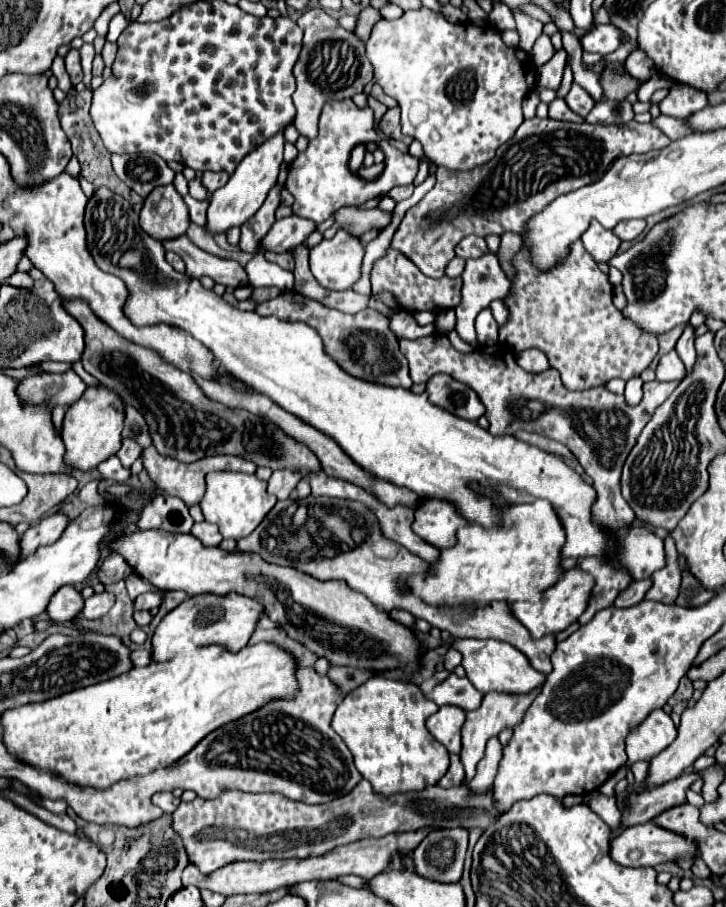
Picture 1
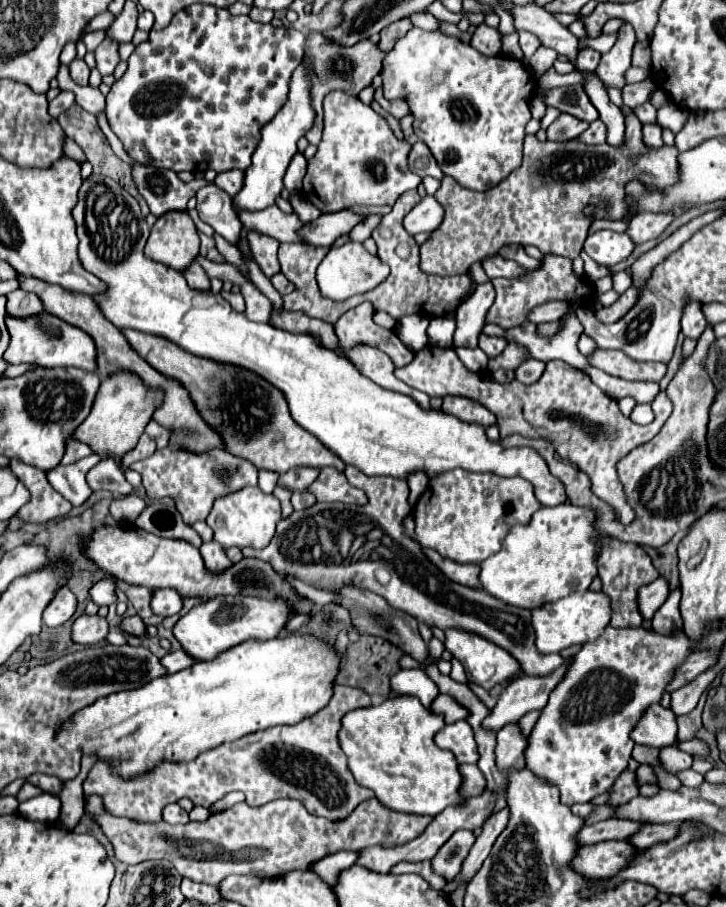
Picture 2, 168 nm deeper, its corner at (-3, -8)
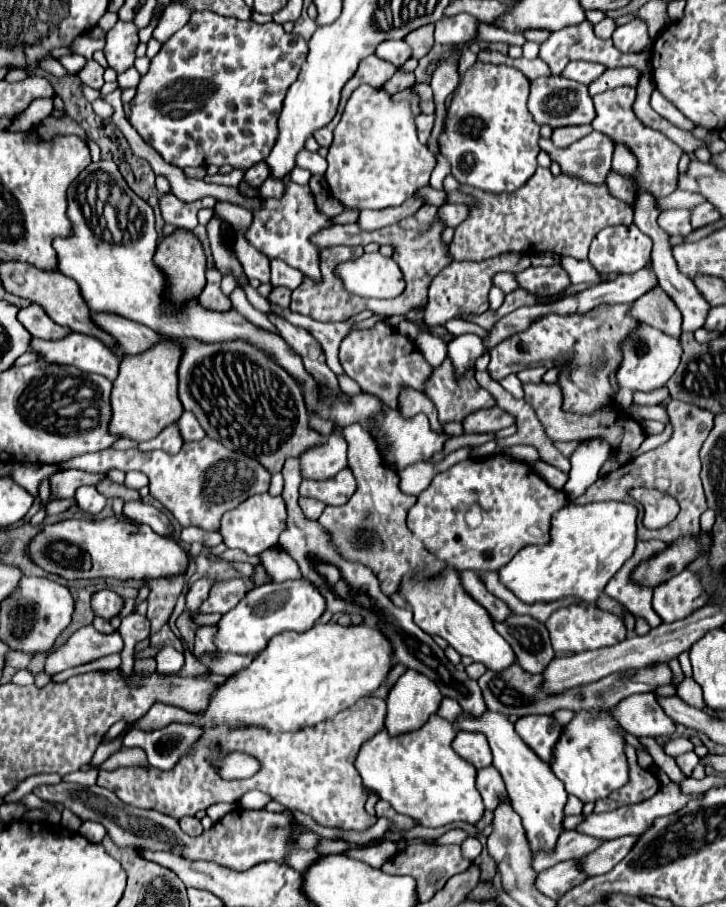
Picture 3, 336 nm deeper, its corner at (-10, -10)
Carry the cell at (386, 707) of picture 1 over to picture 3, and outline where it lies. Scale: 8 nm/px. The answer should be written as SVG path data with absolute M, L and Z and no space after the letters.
M434 714L420 730L394 738L390 738L386 730L376 734L362 746L356 768L364 784L372 788L380 800L390 802L398 814L410 816L420 826L440 828L452 822L474 826L484 816L484 804L476 790L476 768L454 752L454 738L454 724Z

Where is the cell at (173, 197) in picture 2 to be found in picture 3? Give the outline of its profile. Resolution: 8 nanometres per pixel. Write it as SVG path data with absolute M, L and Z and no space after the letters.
M166 194L160 198L160 210L166 224L174 224L184 230L194 230L198 226L196 212L202 208L202 200L182 202L174 194Z

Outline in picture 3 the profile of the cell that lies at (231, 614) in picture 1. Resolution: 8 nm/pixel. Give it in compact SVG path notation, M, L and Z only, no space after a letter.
M306 578L286 580L282 584L268 582L252 588L246 598L218 622L218 634L214 638L220 652L232 654L258 654L262 652L270 638L282 634L284 630L304 632L310 630L320 616L326 612L326 600L320 590Z

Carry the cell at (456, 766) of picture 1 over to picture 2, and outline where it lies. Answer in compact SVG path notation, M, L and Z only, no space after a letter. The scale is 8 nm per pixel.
M461 764L459 766L461 772L461 796L477 796L477 792L481 792L481 788L485 788L485 778L481 776L481 770L477 768L477 764Z

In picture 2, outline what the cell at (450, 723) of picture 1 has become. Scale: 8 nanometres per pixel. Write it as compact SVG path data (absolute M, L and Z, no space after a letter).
M465 720L447 724L435 734L433 740L439 748L451 750L459 764L475 764L479 760L477 744L473 738L473 728Z

